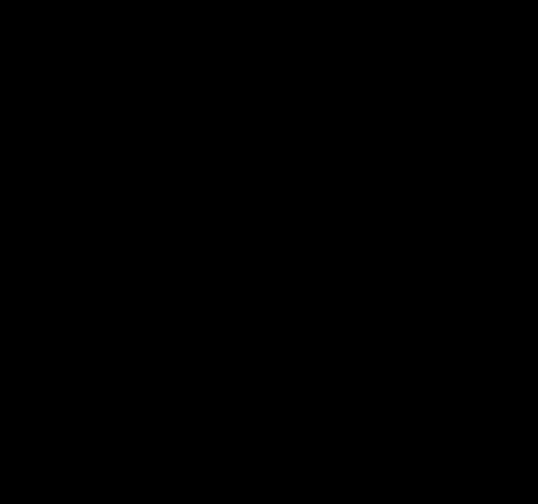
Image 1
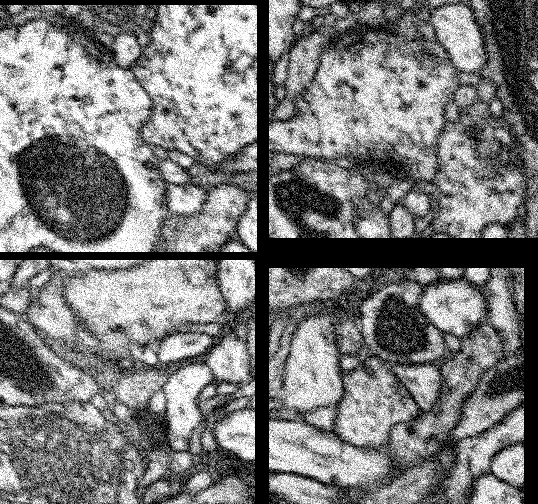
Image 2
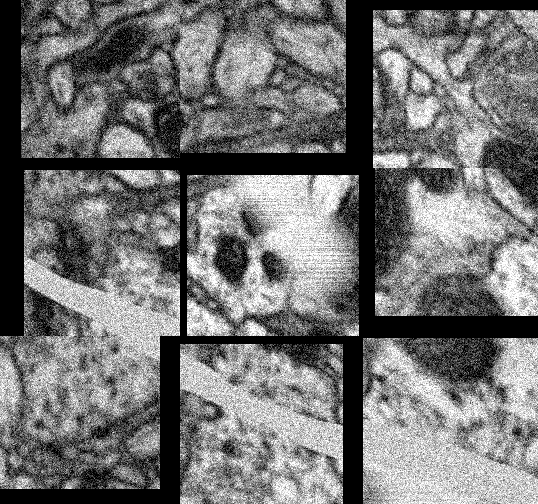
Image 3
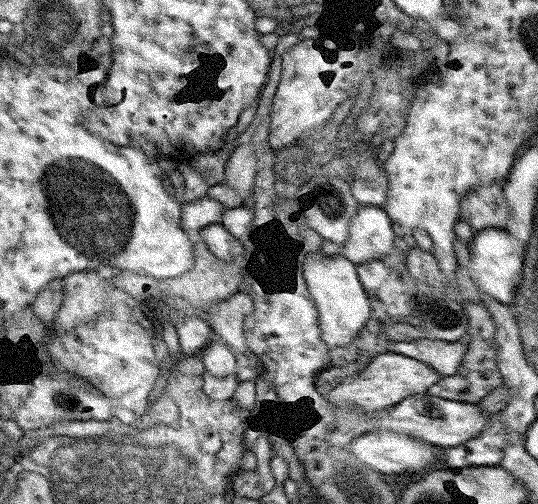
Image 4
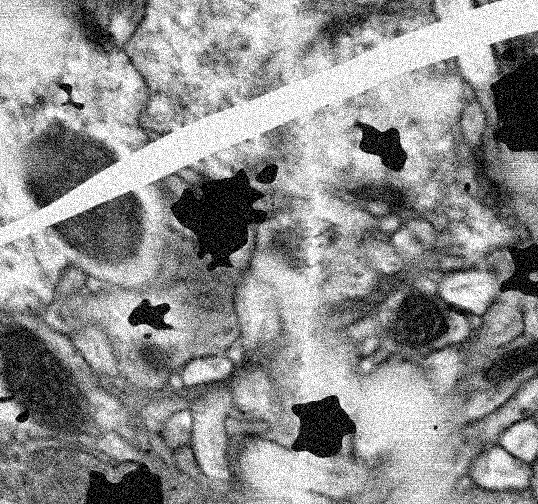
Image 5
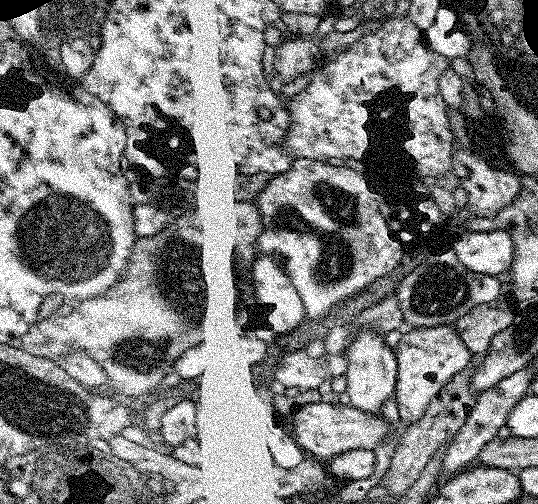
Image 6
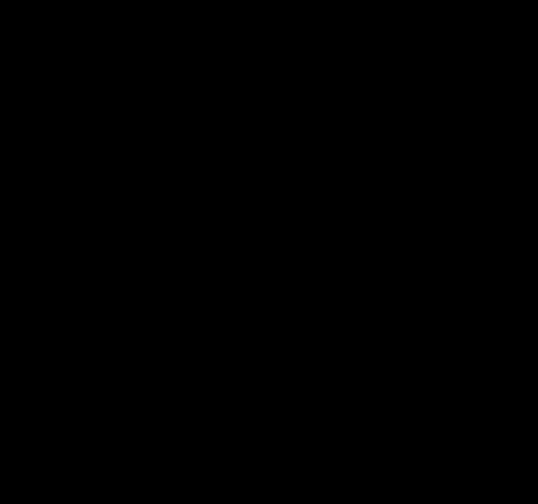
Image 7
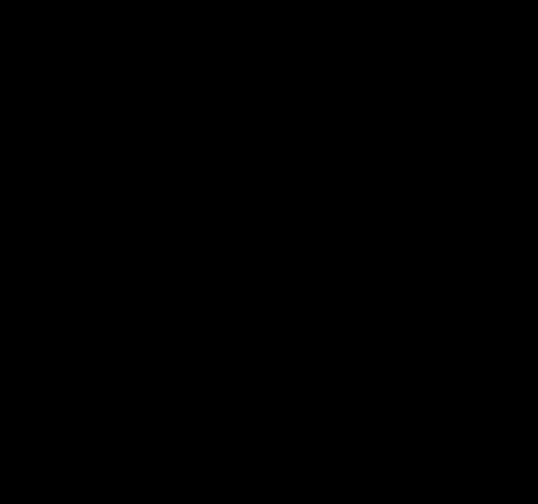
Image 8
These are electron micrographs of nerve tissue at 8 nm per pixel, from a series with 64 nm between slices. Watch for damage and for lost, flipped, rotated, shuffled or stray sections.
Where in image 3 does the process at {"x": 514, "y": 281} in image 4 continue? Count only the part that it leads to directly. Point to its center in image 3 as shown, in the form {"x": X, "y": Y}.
{"x": 126, "y": 148}

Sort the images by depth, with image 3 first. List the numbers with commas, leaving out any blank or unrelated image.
3, 6, 5, 2, 4

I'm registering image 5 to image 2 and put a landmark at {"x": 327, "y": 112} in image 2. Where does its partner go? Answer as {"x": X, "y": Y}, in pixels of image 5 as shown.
{"x": 322, "y": 131}

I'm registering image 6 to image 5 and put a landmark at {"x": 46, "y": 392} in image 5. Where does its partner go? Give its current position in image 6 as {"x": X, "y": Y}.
{"x": 34, "y": 407}

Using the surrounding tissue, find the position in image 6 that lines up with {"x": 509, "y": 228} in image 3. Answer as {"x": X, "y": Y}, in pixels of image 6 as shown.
{"x": 28, "y": 339}

